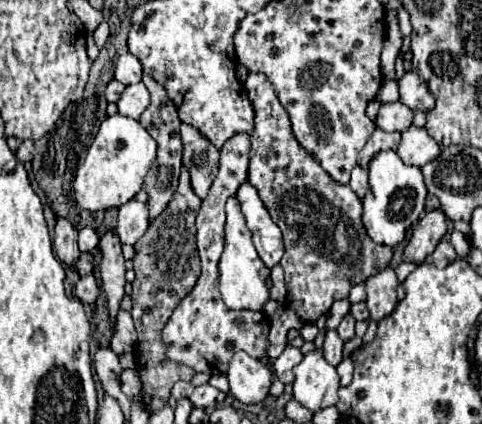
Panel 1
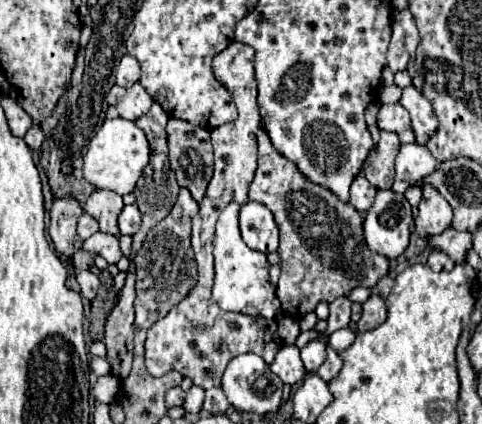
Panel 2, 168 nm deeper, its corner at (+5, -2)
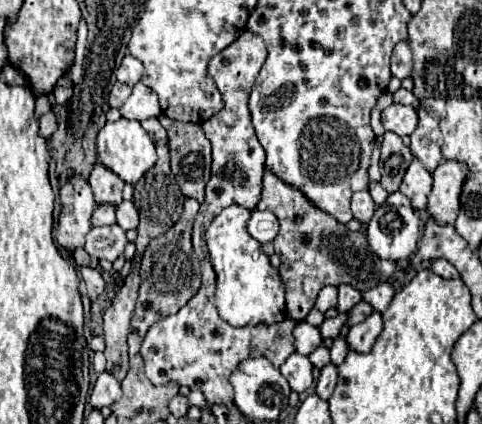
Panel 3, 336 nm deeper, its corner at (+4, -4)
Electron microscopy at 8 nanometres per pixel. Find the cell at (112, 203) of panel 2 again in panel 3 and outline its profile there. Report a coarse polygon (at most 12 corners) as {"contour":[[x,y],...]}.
{"contour":[[95,164],[89,186],[95,202],[119,206],[123,180]]}

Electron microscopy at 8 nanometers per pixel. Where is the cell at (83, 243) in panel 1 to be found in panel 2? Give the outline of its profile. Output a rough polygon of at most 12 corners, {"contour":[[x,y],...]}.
{"contour":[[84,214],[78,222],[82,240],[98,232],[98,220]]}

